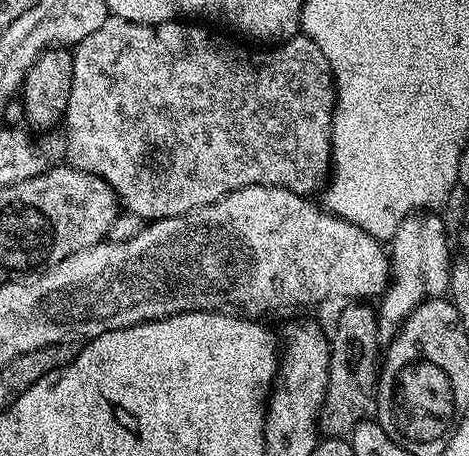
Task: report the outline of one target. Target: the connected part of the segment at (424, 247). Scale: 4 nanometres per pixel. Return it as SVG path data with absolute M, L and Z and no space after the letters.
M424 209L401 221L397 233L389 240L389 282L377 303L380 344L390 343L413 309L420 307L426 299L448 294L452 262L447 231L443 228L443 219L439 213Z

